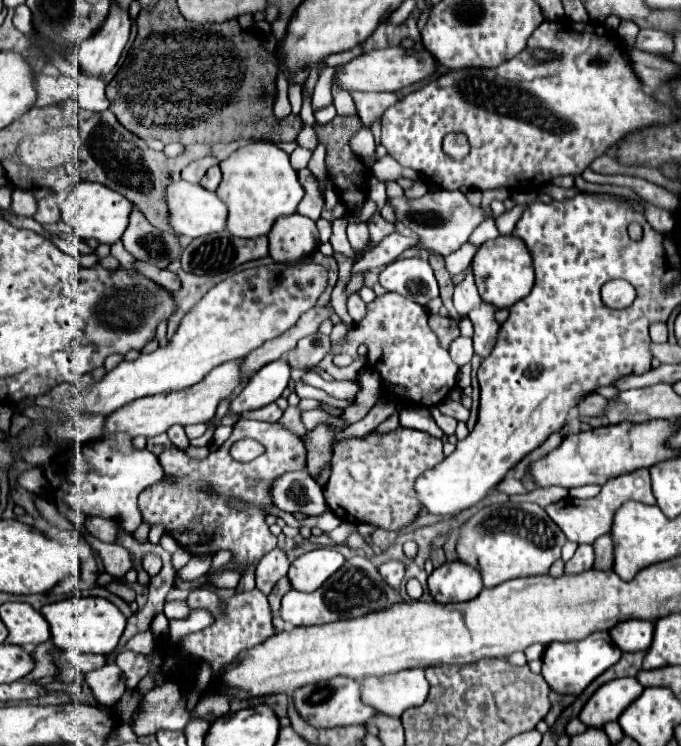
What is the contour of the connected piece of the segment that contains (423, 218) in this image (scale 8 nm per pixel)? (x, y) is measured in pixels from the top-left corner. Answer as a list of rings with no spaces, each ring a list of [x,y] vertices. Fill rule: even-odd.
[[[436,190],[424,194],[418,200],[400,196],[400,198],[388,198],[388,202],[396,212],[396,220],[420,236],[420,246],[444,256],[458,250],[468,240],[472,230],[484,220],[480,206],[478,208],[470,206],[470,202],[460,190]]]

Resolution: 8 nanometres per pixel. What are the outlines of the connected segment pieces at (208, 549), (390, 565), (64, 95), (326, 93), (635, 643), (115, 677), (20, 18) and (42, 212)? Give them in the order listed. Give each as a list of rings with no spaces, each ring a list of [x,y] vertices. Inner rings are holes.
[[[240,418],[234,424],[232,436],[220,448],[212,450],[206,460],[190,460],[182,450],[172,448],[160,454],[160,464],[172,480],[152,484],[140,494],[138,504],[142,518],[150,524],[164,524],[166,532],[192,554],[202,556],[216,554],[218,550],[232,550],[234,560],[244,564],[260,560],[264,554],[272,552],[276,548],[276,536],[270,534],[264,522],[266,514],[260,514],[260,510],[244,510],[244,514],[236,514],[236,510],[228,510],[228,506],[224,506],[224,498],[236,496],[256,506],[272,504],[268,496],[270,482],[284,472],[302,470],[304,444],[280,424]],[[240,438],[254,438],[262,442],[266,452],[252,462],[236,462],[230,456],[230,446]],[[208,484],[212,486],[212,492],[206,492]]]
[[[388,560],[378,568],[378,572],[388,582],[388,586],[398,590],[398,586],[402,584],[402,580],[406,576],[406,564],[402,560]]]
[[[62,74],[58,76],[34,76],[34,88],[36,88],[36,102],[34,106],[50,106],[62,100],[68,100],[74,96],[74,82]]]
[[[324,68],[322,74],[320,74],[320,80],[314,88],[314,96],[312,96],[312,110],[322,110],[326,106],[332,104],[332,92],[330,92],[330,86],[328,86],[328,78],[334,74],[334,68]]]
[[[626,620],[610,630],[610,638],[624,652],[646,652],[652,644],[654,624],[648,620]]]
[[[108,662],[106,666],[86,674],[86,684],[92,692],[96,692],[96,700],[100,706],[114,706],[120,700],[126,690],[122,680],[122,672],[114,662]]]
[[[26,4],[18,6],[15,9],[15,15],[13,17],[14,26],[24,34],[35,34],[36,32],[31,22],[32,13]]]
[[[48,196],[38,202],[38,212],[32,216],[40,224],[56,224],[60,220],[60,208],[56,204],[56,196]]]

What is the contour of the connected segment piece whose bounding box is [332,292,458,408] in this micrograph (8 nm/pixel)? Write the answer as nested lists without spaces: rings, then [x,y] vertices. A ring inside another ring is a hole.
[[[396,292],[376,296],[376,300],[368,304],[366,316],[352,330],[348,330],[346,338],[338,344],[332,344],[332,352],[334,356],[348,354],[356,360],[356,350],[360,344],[368,346],[366,362],[380,374],[386,384],[402,386],[404,392],[400,398],[410,404],[428,408],[436,406],[456,384],[458,364],[452,362],[448,350],[440,346],[438,336],[428,326],[426,308]]]

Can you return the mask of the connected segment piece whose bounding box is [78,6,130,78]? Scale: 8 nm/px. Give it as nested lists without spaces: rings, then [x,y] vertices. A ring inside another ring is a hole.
[[[116,6],[110,8],[108,22],[84,42],[78,50],[78,64],[84,74],[104,78],[120,60],[120,54],[130,36],[128,14],[116,14]]]

